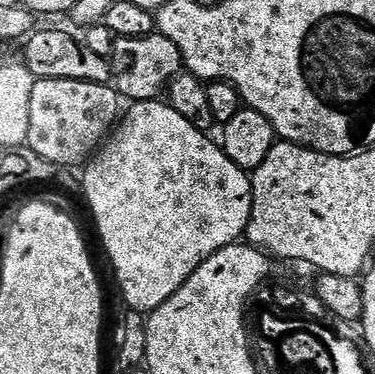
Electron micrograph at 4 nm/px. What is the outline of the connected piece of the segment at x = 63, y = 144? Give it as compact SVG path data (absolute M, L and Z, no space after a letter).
M35 79L25 120L26 144L55 166L85 165L111 135L120 116L118 102L120 96L109 83Z

